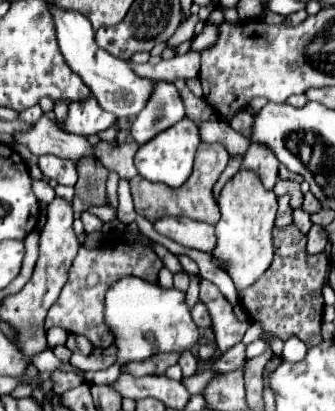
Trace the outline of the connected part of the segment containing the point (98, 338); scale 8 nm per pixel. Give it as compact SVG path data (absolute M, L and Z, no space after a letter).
M112 243L112 249L84 249L80 247L76 259L72 261L72 267L68 271L68 281L60 291L60 297L56 305L48 311L44 327L62 327L66 331L84 335L90 339L96 347L108 347L112 343L112 337L106 329L106 323L102 319L104 311L104 293L110 283L118 281L118 277L124 275L136 275L136 277L146 277L146 281L158 281L158 271L162 267L160 257L148 249L148 247L134 247L126 243Z

